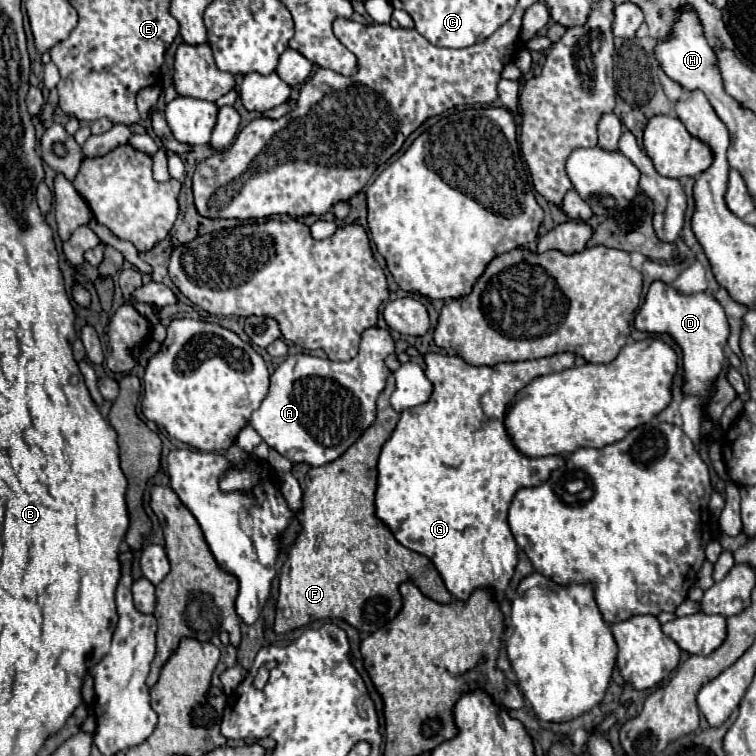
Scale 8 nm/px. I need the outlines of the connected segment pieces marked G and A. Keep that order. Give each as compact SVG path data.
M433 352L423 354L421 358L427 364L425 376L433 384L433 394L425 404L401 412L393 434L381 448L377 462L375 516L393 532L397 542L433 562L451 596L467 600L475 590L489 588L495 602L503 602L505 590L517 566L517 544L507 524L509 504L519 488L543 484L549 474L565 462L561 456L537 460L521 456L507 436L503 414L511 398L523 386L537 376L571 368L575 356L563 352L539 360L505 362L495 366L473 366L461 356Z
M369 328L363 332L359 354L349 362L333 362L329 358L317 358L311 354L287 356L287 360L271 374L271 390L261 406L253 412L251 426L259 432L269 448L275 448L291 462L321 466L339 458L375 420L375 400L385 388L387 376L391 374L385 366L385 358L389 354L393 354L391 334L381 328Z

